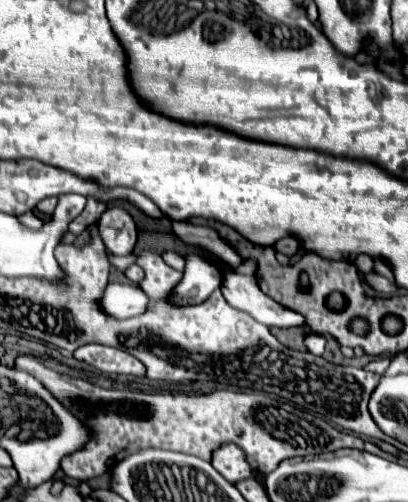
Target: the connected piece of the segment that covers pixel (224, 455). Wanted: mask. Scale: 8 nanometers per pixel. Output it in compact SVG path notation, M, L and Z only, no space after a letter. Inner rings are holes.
M222 444L216 452L212 452L212 466L232 484L250 478L250 464L246 462L244 450L236 444Z

